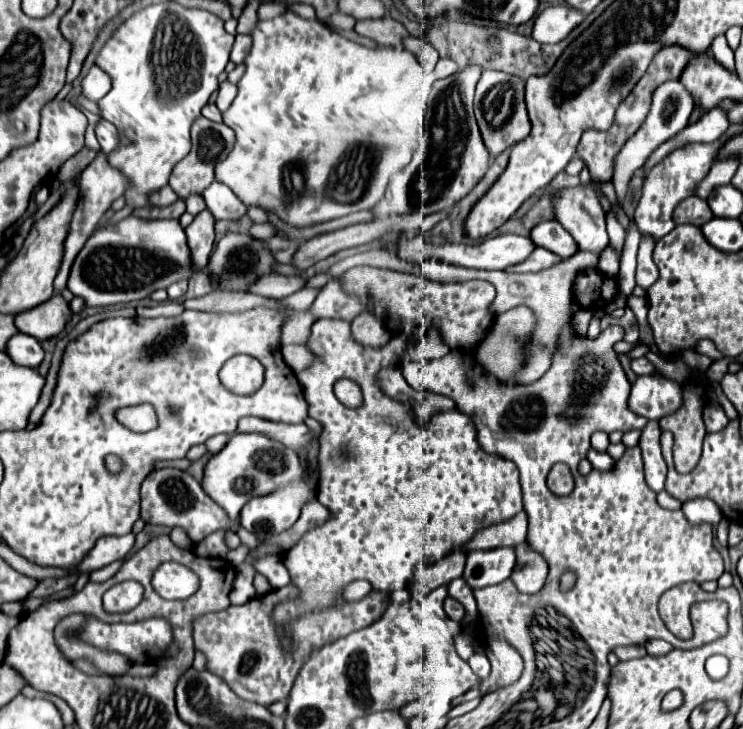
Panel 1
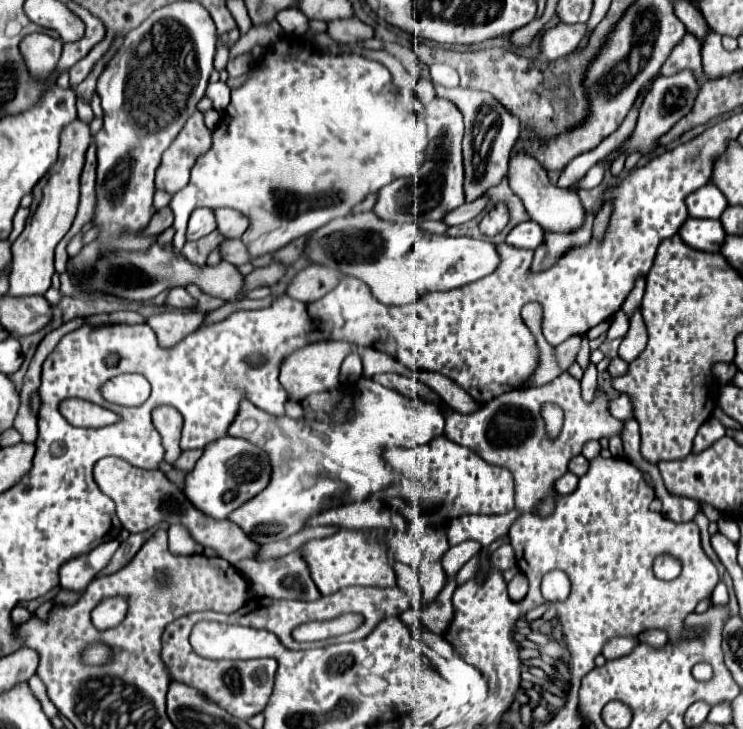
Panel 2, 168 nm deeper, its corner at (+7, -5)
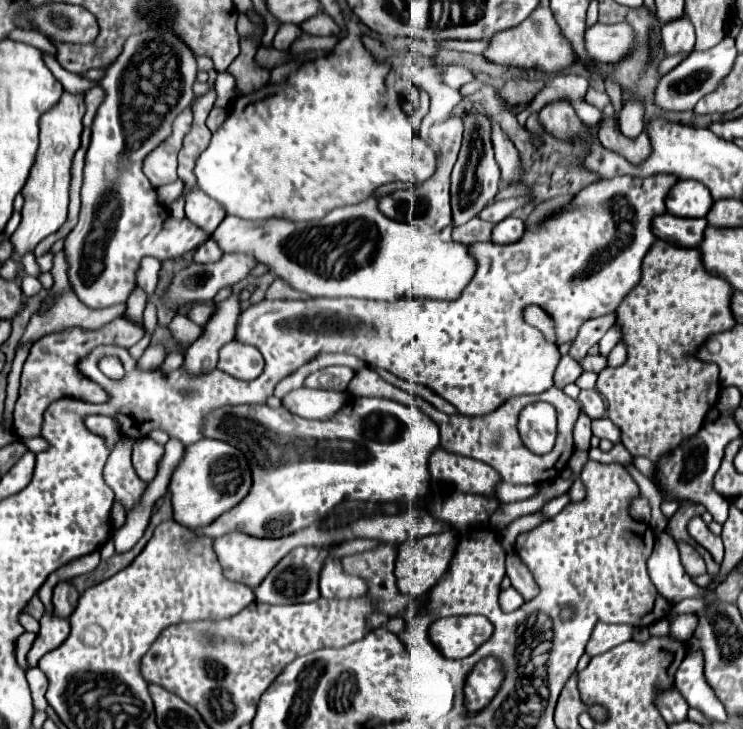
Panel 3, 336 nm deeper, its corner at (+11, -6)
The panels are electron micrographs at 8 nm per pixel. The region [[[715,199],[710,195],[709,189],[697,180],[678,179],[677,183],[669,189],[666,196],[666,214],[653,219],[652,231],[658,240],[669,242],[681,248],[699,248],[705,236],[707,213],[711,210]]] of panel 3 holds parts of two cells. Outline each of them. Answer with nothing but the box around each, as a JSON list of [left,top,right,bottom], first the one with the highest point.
[[666,178,714,219],[652,214,706,248]]

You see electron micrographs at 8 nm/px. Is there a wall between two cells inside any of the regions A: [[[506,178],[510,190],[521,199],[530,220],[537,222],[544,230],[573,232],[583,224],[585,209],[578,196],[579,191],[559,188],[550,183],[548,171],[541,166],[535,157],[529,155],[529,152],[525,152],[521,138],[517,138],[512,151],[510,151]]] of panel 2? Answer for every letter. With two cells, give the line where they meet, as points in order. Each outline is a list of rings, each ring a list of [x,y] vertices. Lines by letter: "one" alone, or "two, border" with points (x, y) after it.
A: one

